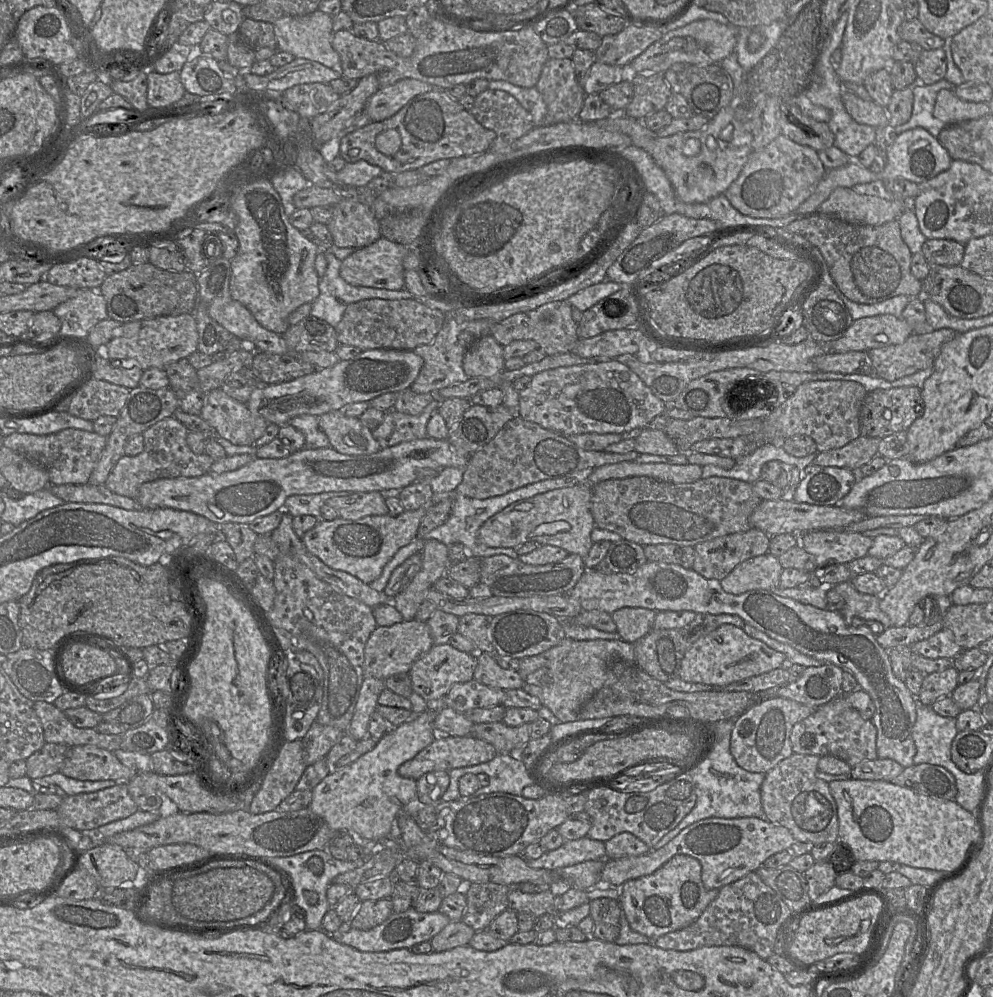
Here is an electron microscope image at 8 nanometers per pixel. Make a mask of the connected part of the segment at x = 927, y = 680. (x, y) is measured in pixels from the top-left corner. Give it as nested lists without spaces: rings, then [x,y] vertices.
[[[953,666],[925,675],[917,698],[925,705],[932,705],[939,698],[951,695],[959,685],[958,675],[959,671]]]

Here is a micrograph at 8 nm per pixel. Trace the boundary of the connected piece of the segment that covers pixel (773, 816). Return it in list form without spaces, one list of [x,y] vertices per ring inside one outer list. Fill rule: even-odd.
[[[793,753],[768,771],[761,785],[765,818],[786,827],[796,841],[814,845],[839,841],[838,810],[829,783],[816,777],[820,756]]]

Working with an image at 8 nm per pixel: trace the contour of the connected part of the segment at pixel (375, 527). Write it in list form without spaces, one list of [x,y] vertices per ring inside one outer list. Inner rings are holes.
[[[424,505],[417,510],[405,510],[396,517],[375,515],[363,517],[358,520],[347,520],[340,517],[331,521],[319,519],[317,524],[307,531],[301,539],[306,549],[324,564],[332,569],[347,572],[369,585],[380,577],[385,565],[400,548],[408,545],[418,537],[420,522],[428,509],[429,505]]]

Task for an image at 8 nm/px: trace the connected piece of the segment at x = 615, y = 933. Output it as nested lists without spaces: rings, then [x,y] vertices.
[[[600,897],[592,899],[589,903],[591,905],[590,915],[594,920],[592,937],[614,942],[620,934],[620,918],[623,912],[619,900]]]

